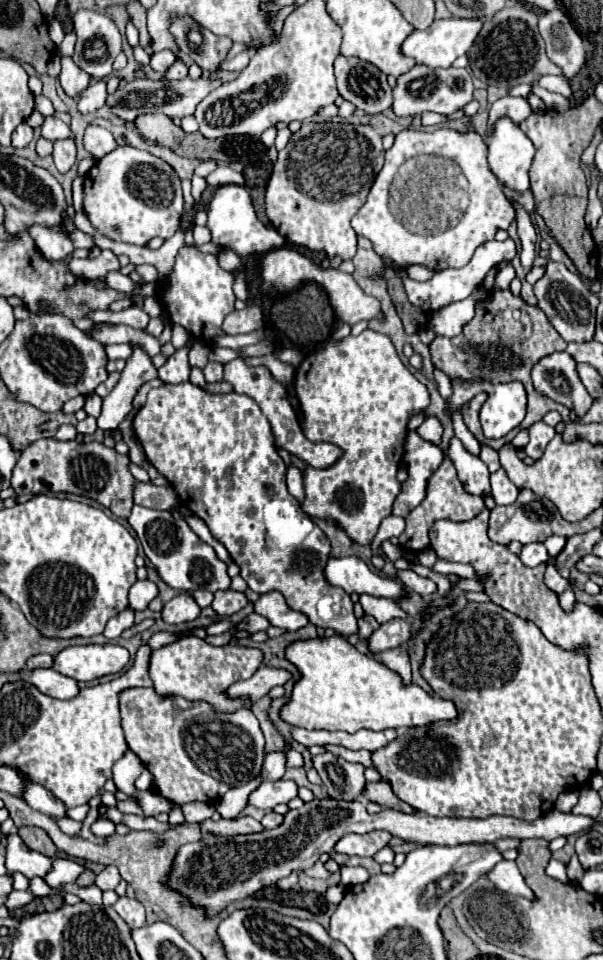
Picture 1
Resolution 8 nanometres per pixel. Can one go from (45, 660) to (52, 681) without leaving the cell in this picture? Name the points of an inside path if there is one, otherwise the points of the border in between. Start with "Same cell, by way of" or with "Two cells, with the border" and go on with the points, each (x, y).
Two cells, with the border (27, 673), (32, 672), (33, 670), (40, 670), (41, 668), (53, 668)

